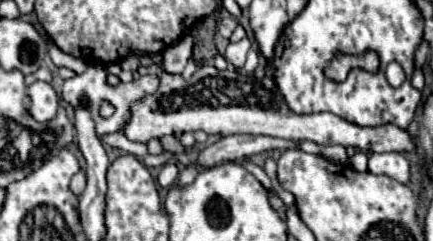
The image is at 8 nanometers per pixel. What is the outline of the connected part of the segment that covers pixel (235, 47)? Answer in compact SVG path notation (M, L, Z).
M244 37L238 43L230 43L228 49L226 49L226 53L224 53L224 57L226 57L226 61L230 61L234 67L240 69L246 63L246 55L248 55L250 47L252 47L252 41L248 37Z

